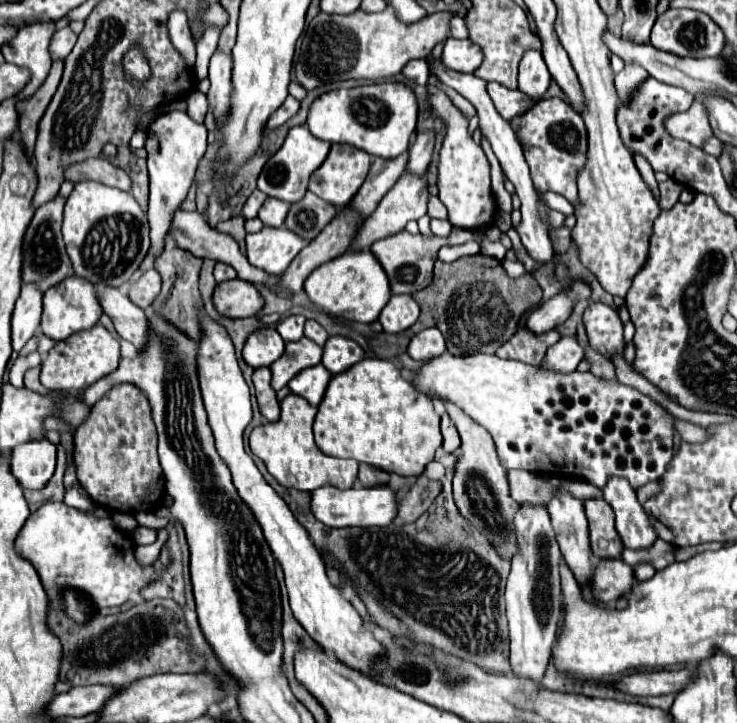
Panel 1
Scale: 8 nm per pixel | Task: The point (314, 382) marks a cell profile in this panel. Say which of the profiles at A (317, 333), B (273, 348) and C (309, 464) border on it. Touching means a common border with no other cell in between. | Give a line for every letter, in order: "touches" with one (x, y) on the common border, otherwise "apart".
A: apart
B: apart
C: touches (305, 399)

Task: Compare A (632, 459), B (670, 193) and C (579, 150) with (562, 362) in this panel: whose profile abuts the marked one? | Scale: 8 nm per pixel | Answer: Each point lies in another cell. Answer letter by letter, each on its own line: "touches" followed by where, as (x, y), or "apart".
A: touches (557, 370)
B: apart
C: apart

